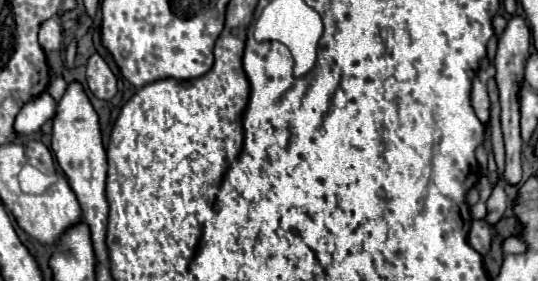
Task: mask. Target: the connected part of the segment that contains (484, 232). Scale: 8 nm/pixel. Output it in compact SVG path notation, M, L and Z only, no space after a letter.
M482 219L472 221L470 233L468 233L468 243L470 243L470 247L474 247L474 251L478 251L480 255L486 255L486 253L490 251L492 231L490 231L490 227L488 227L486 221L482 221Z

